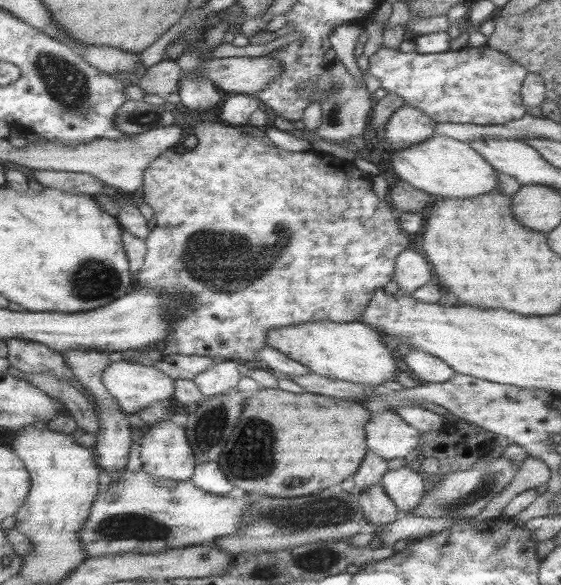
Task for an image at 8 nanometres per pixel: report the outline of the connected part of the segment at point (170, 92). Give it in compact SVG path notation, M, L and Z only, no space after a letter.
M162 59L146 68L136 85L145 94L156 95L164 102L176 105L179 102L177 84L180 76L181 69L174 59Z

